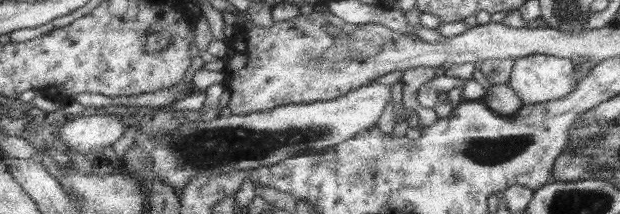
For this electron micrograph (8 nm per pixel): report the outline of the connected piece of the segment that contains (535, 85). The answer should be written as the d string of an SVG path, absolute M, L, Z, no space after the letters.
M534 54L513 60L507 84L513 88L514 95L521 100L521 105L525 106L560 99L573 90L577 81L570 59Z

